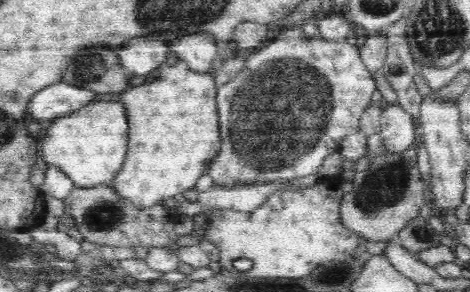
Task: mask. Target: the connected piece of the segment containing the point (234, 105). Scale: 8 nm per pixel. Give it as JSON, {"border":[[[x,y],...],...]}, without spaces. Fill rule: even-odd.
{"border":[[[300,25],[295,27],[287,27],[284,30],[279,30],[279,35],[272,35],[270,40],[255,53],[251,54],[246,60],[243,69],[237,72],[237,75],[218,87],[216,91],[217,113],[218,115],[218,128],[222,139],[219,153],[210,161],[206,174],[213,178],[215,186],[219,187],[241,187],[251,184],[267,183],[277,180],[292,180],[293,178],[303,177],[305,175],[317,174],[319,167],[327,155],[337,151],[340,141],[345,139],[352,133],[360,131],[360,119],[365,109],[369,107],[371,96],[375,93],[376,85],[375,78],[373,78],[370,71],[363,65],[363,59],[359,54],[358,46],[351,46],[346,41],[325,41],[320,36],[308,38],[304,35]]]}

